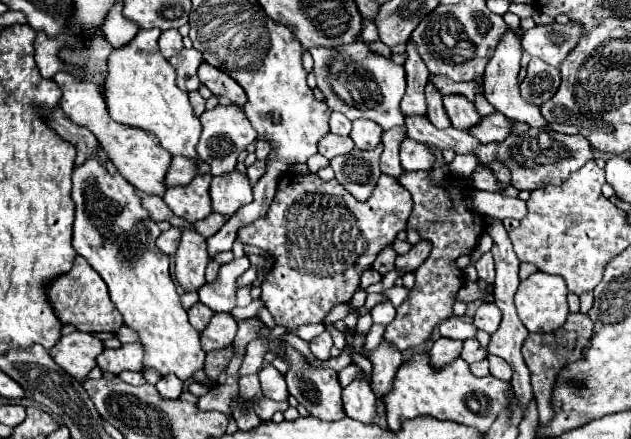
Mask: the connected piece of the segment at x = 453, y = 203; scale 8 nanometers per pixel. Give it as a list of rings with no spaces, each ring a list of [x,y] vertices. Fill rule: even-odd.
[[[419,170],[419,172],[405,172],[399,180],[405,190],[411,192],[413,198],[413,210],[409,216],[409,226],[419,232],[421,240],[431,242],[431,254],[429,258],[415,270],[415,286],[407,300],[397,308],[395,320],[387,326],[383,340],[395,344],[399,350],[413,348],[423,344],[433,328],[453,316],[453,302],[459,288],[465,284],[463,270],[457,268],[455,260],[463,254],[471,254],[477,244],[479,236],[485,232],[487,222],[483,216],[473,212],[467,206],[467,182],[465,178],[459,178],[455,174],[447,174],[441,182],[431,180],[431,170]]]

